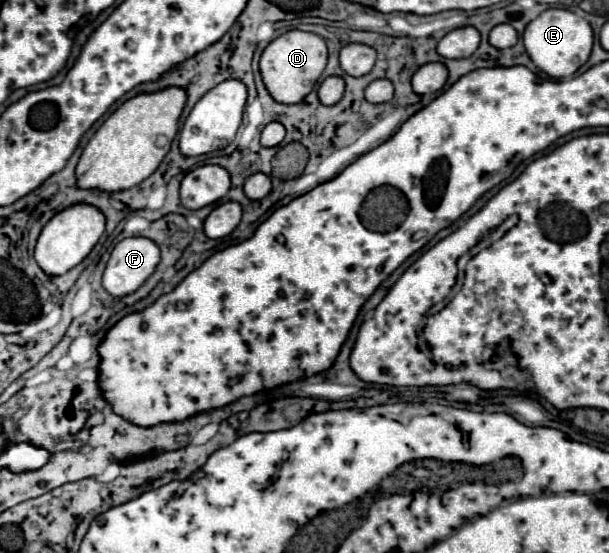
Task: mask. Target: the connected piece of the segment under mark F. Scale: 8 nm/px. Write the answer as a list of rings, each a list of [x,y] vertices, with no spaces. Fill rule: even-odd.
[[[131,237],[117,243],[103,273],[103,287],[113,297],[135,293],[155,271],[160,249],[145,237]]]

